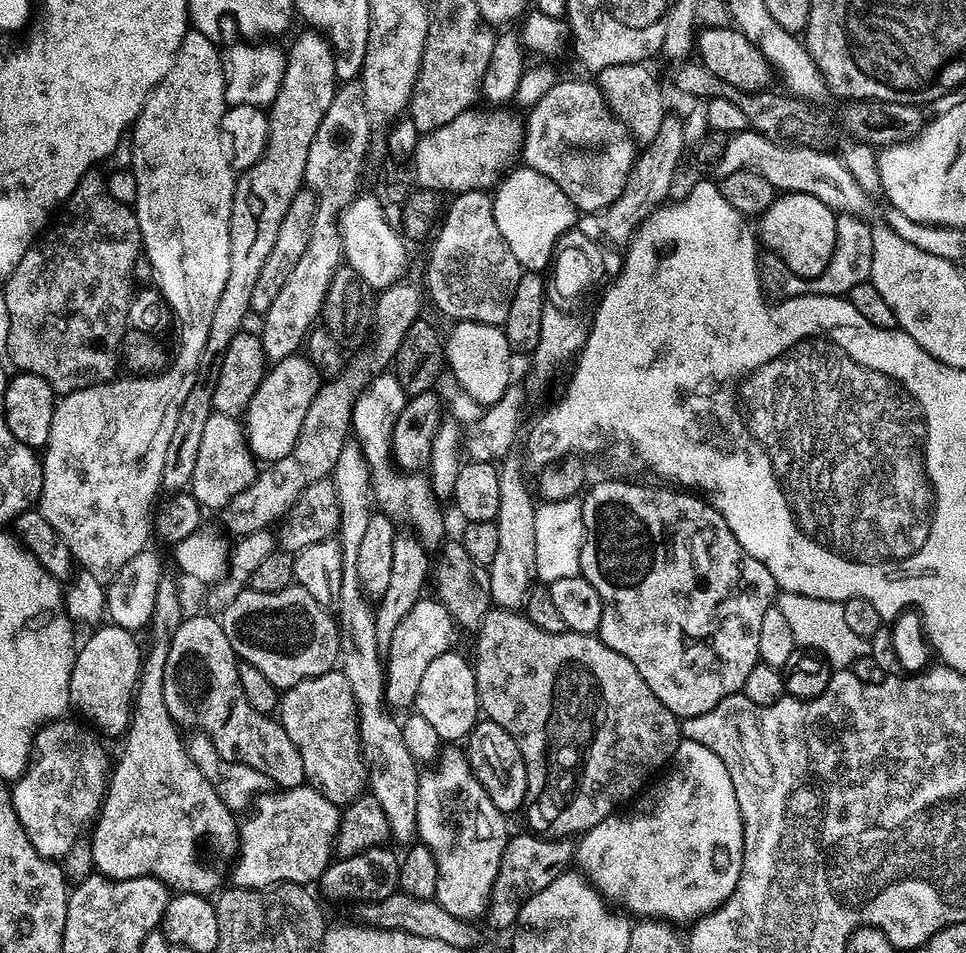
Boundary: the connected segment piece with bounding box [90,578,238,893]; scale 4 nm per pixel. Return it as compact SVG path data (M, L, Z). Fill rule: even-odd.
M162 579L154 598L152 621L146 632L148 646L146 642L132 699L134 746L122 753L120 761L117 764L115 761L111 769L104 803L91 829L90 849L95 871L109 880L153 876L177 893L191 892L193 888L207 888L212 892L217 887L215 867L208 866L205 872L200 872L206 865L200 853L204 840L224 844L237 835L238 826L232 822L234 812L218 798L202 770L194 766L185 737L180 737L181 729L170 710L166 710L166 693L162 690L166 657L170 654L174 630L178 630L185 616L177 581Z

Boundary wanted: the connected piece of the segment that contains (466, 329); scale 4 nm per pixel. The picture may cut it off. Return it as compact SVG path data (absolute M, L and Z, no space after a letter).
M455 321L452 330L445 337L445 363L465 394L479 407L485 408L500 400L502 394L511 387L512 359L514 354L503 329L499 325Z

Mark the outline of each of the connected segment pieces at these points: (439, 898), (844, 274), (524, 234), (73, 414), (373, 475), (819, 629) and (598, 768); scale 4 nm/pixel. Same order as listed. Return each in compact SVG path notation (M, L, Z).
M445 751L435 768L429 776L424 774L420 778L416 826L419 839L434 854L434 862L438 866L438 886L434 899L454 918L476 922L479 916L481 919L488 911L492 887L498 878L504 848L508 845L509 837L503 825L505 813L499 812L494 802L490 802L486 790L482 790L478 778L474 778L463 751Z
M837 215L836 249L826 270L822 270L822 274L818 274L813 280L795 276L790 271L783 273L784 280L776 280L777 265L761 263L759 265L761 289L772 298L790 296L839 296L844 298L850 290L854 290L854 286L869 283L874 262L874 238L872 237L873 225L867 224L866 221L867 219L858 216Z
M519 167L512 173L509 171L495 185L492 196L494 222L498 222L498 230L502 230L506 246L510 246L510 254L520 252L521 269L543 273L553 259L558 237L577 223L578 210L564 196L552 196L552 184L538 174L538 170Z
M189 30L184 35L184 41L176 55L176 64L170 66L166 78L162 78L162 82L158 82L158 86L146 98L140 111L140 117L130 129L133 144L133 162L130 171L138 182L138 198L134 211L140 227L142 252L143 255L148 256L150 266L153 267L155 287L159 289L165 302L171 308L171 315L174 317L175 323L180 323L180 345L176 348L176 357L175 354L171 357L167 368L159 375L129 375L126 378L128 380L113 378L103 384L95 384L77 392L61 395L54 410L54 418L50 422L50 438L42 452L44 481L40 491L38 511L44 515L46 522L50 522L50 526L54 526L54 530L62 538L62 542L66 542L73 561L83 571L99 578L114 577L122 566L130 561L130 558L149 547L148 535L154 532L154 512L151 512L151 508L152 503L156 500L156 495L161 495L162 492L160 479L162 478L162 462L166 462L166 446L170 446L170 438L174 435L174 425L178 422L178 410L182 410L182 402L188 393L188 379L196 371L198 362L202 358L202 350L206 350L206 338L210 338L210 318L214 318L214 308L218 306L218 298L222 298L222 290L226 290L226 280L230 275L230 220L238 176L232 167L228 150L224 147L224 138L220 135L226 105L224 102L224 62L221 49L219 47L216 49L216 47L218 47L217 41L206 38L206 34Z
M381 374L356 398L352 407L352 432L355 443L364 453L370 473L370 491L375 507L385 514L397 514L405 508L414 530L425 545L436 546L445 539L444 512L436 499L432 481L424 474L407 474L397 468L392 456L392 435L395 422L403 410L406 397L395 375Z
M781 591L779 595L777 600L775 597L774 606L782 610L799 647L811 648L813 652L820 653L836 670L851 669L856 660L869 655L869 637L850 631L850 626L842 615L844 606L841 601L810 598L806 594L786 591Z
M493 607L492 611L486 614L476 638L474 667L480 711L487 719L498 722L498 726L502 726L502 730L506 730L506 734L510 734L510 738L514 738L514 742L518 742L518 750L526 762L528 789L524 803L527 827L535 835L550 840L579 837L594 826L598 826L598 822L613 815L621 806L627 805L653 779L651 776L656 771L659 773L671 761L674 750L680 745L682 739L681 721L669 708L662 706L662 702L658 702L658 694L654 694L654 690L650 690L650 686L646 686L646 678L642 678L642 674L638 674L634 662L630 662L630 658L618 654L618 650L610 650L610 646L606 646L599 635L567 630L558 634L550 634L546 630L538 630L538 626L534 626L534 622L530 622L523 611Z

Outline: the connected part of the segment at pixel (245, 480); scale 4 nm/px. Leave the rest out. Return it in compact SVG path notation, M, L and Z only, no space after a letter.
M213 411L202 433L202 447L198 450L198 462L192 475L190 491L194 499L204 510L225 508L230 498L242 494L242 490L255 482L257 475L258 464L248 449L241 421L235 416Z

